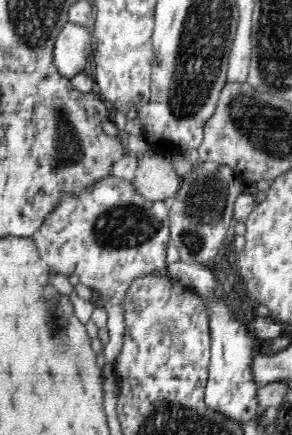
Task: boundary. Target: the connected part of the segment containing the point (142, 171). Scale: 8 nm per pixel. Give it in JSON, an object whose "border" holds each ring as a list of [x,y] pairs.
{"border":[[[146,152],[139,156],[138,161],[132,180],[134,189],[150,202],[170,202],[180,188],[182,179],[172,167],[171,158]]]}

